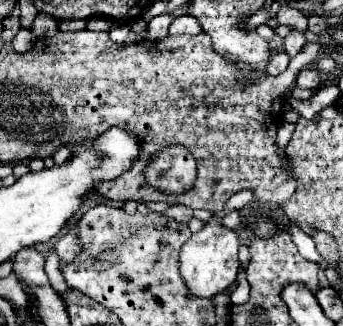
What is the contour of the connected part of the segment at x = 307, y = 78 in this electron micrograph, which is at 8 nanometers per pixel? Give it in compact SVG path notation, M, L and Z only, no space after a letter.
M304 68L304 70L298 74L298 78L296 78L296 86L298 86L298 88L316 90L316 88L320 86L320 82L322 82L322 78L320 78L320 74L318 74L314 68Z

